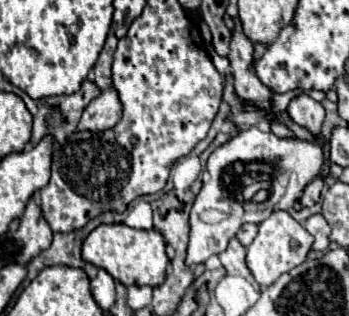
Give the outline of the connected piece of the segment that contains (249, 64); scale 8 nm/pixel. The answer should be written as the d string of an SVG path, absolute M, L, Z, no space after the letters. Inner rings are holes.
M234 18L236 26L232 30L232 40L230 40L230 66L232 66L232 76L234 76L234 88L236 94L240 96L242 102L258 104L262 110L270 110L270 100L274 96L272 90L266 90L258 78L254 78L254 50L252 42L244 36L240 18Z

